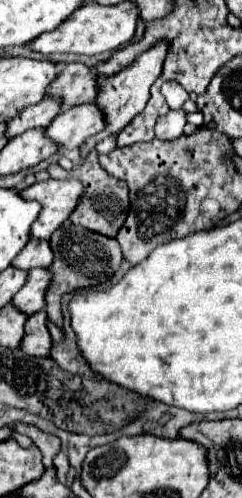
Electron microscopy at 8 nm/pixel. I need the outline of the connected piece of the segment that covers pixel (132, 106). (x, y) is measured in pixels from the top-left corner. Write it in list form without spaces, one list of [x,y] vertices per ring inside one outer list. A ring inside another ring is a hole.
[[[159,40],[155,42],[149,50],[145,50],[143,54],[137,56],[137,60],[133,60],[127,68],[123,68],[119,74],[111,76],[111,78],[105,78],[101,82],[101,88],[99,88],[99,96],[97,96],[97,106],[103,110],[105,114],[105,122],[107,122],[107,128],[95,136],[91,136],[83,146],[81,146],[81,156],[85,158],[99,140],[103,140],[105,136],[111,136],[111,134],[119,134],[135,114],[139,114],[147,100],[149,100],[149,88],[151,84],[161,76],[161,70],[163,70],[163,58],[167,56],[167,50],[169,50],[169,42],[167,40]]]

